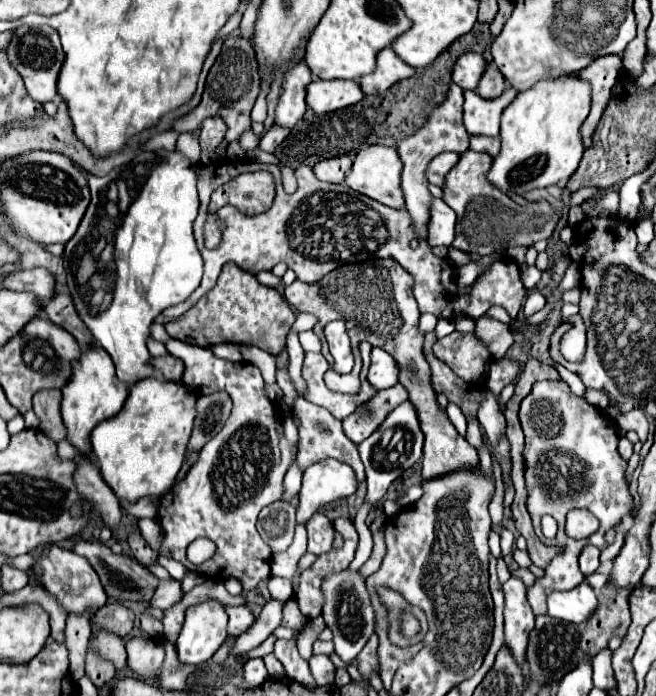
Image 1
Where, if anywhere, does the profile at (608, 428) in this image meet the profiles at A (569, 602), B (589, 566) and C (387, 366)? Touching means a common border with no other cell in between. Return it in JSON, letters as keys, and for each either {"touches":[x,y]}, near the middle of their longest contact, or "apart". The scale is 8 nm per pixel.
{"A":{"touches":[560,590]},"B":{"touches":[579,555]},"C":"apart"}

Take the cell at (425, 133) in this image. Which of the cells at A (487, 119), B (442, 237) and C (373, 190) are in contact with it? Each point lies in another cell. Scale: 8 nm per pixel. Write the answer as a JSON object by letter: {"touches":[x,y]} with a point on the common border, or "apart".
{"A":{"touches":[462,113]},"B":{"touches":[428,217]},"C":{"touches":[400,174]}}

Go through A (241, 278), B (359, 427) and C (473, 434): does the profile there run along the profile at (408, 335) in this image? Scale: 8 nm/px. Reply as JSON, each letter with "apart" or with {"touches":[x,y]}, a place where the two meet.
{"A":{"touches":[289,304]},"B":{"touches":[404,389]},"C":{"touches":[470,443]}}

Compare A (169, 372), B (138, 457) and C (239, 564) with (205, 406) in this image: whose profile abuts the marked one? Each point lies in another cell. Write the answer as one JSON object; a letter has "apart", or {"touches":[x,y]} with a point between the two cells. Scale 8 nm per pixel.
{"A":"apart","B":{"touches":[192,426]},"C":{"touches":[216,392]}}

